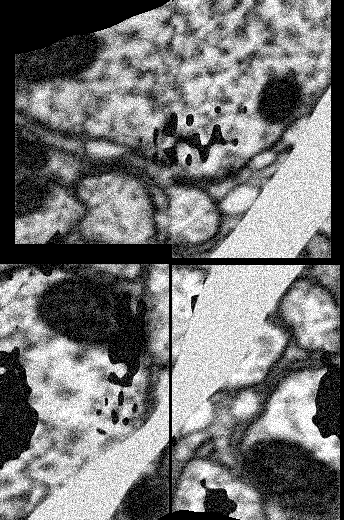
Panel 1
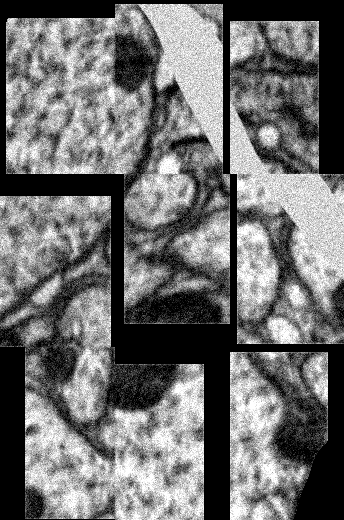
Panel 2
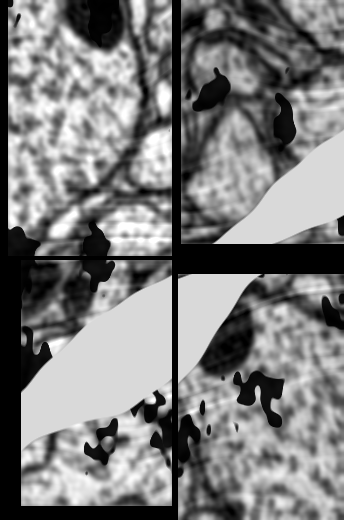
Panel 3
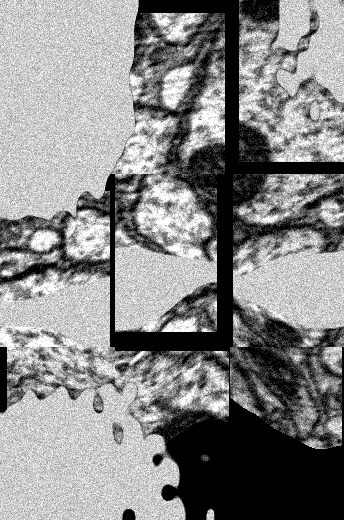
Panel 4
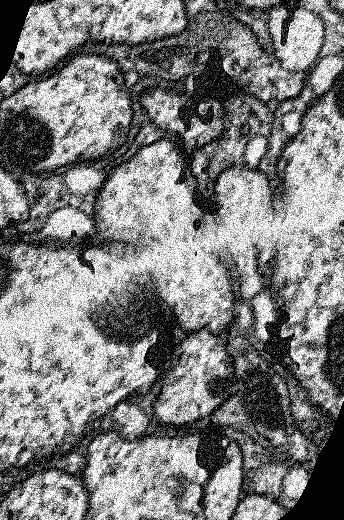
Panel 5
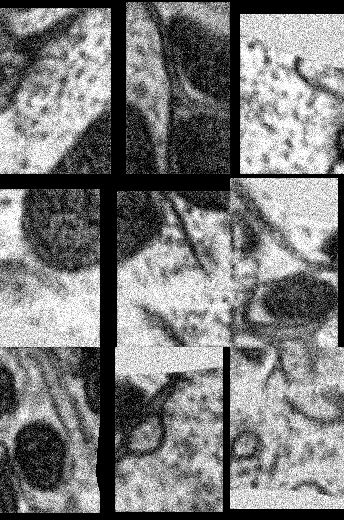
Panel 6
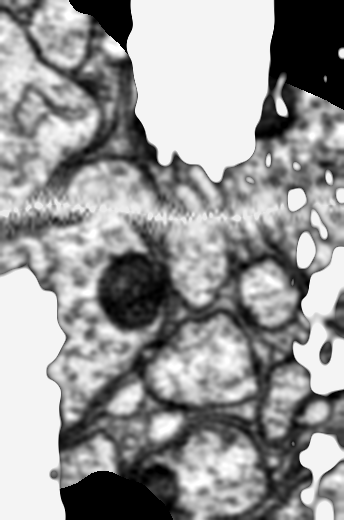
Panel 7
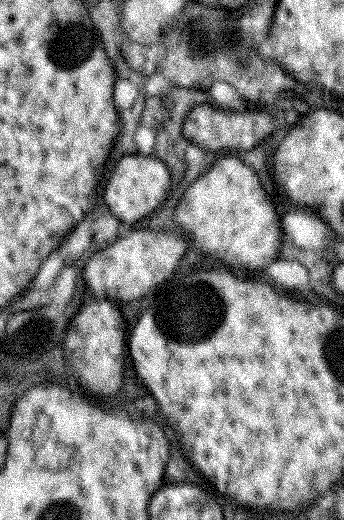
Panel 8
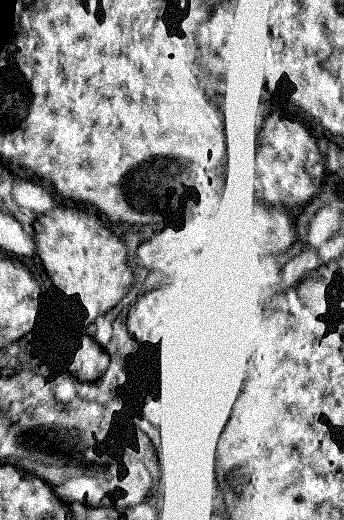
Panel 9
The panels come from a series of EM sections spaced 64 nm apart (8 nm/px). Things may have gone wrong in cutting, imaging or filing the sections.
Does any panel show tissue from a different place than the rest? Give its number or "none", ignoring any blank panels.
6

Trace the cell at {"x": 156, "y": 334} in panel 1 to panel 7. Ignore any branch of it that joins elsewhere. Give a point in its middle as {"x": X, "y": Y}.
{"x": 209, "y": 362}

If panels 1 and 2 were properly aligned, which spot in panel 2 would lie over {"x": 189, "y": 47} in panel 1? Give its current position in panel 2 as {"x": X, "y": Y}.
{"x": 30, "y": 124}

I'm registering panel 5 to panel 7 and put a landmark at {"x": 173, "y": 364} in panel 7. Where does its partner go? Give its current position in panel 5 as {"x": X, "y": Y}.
{"x": 126, "y": 216}

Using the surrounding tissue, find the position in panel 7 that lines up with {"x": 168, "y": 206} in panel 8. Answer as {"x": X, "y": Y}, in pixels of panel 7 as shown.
{"x": 238, "y": 314}

